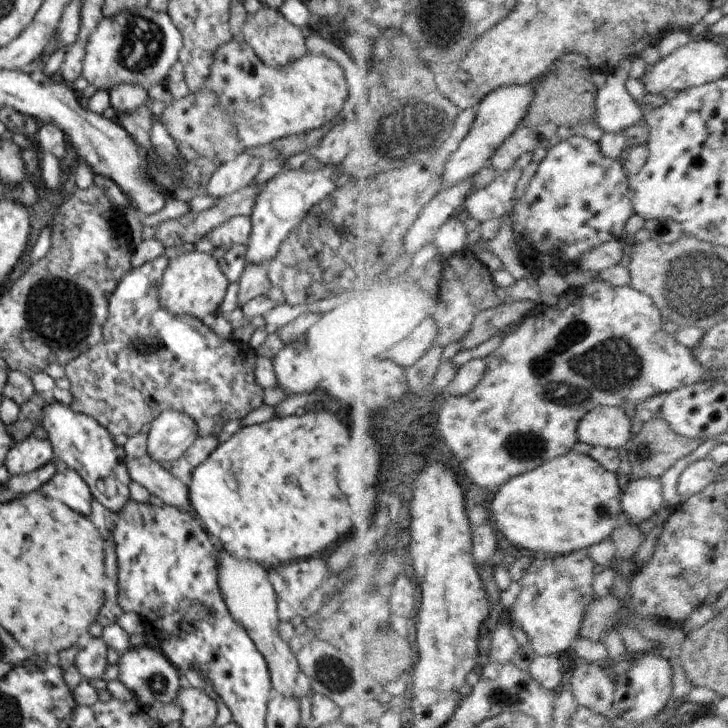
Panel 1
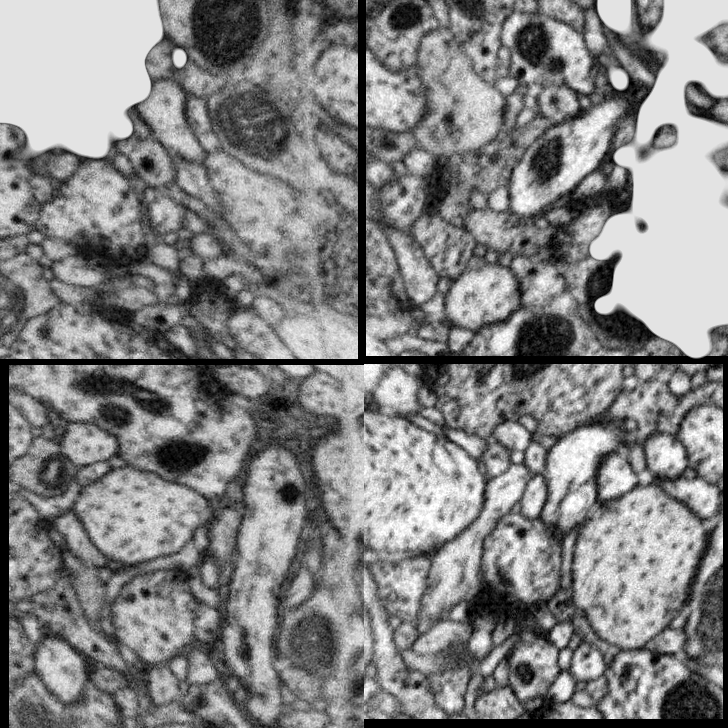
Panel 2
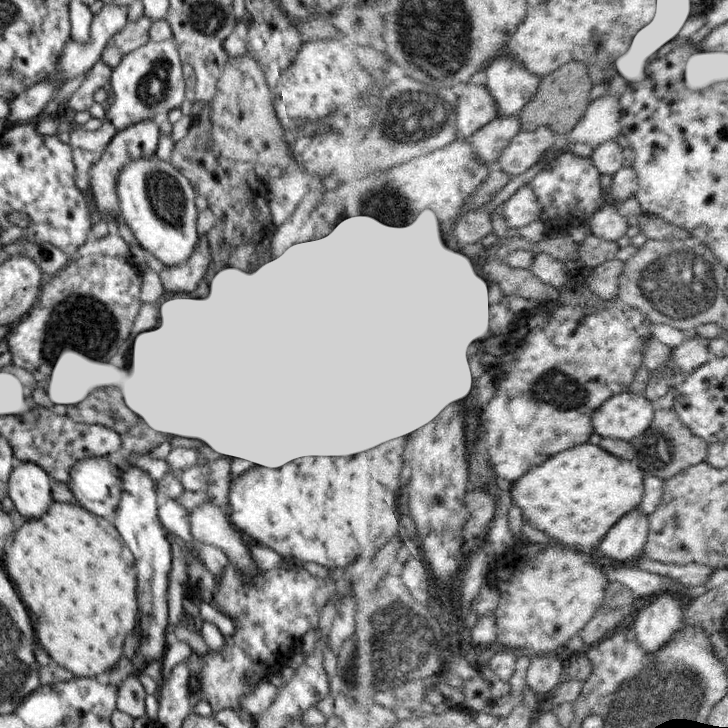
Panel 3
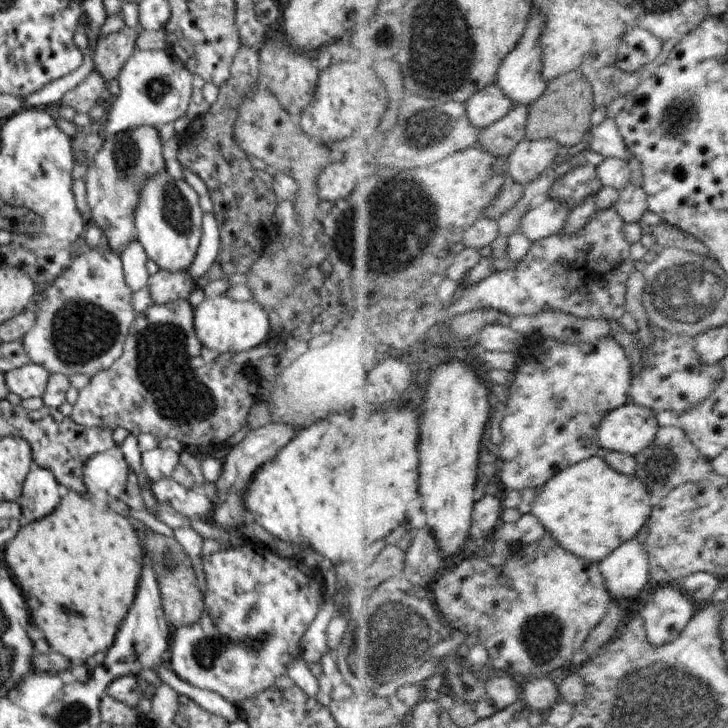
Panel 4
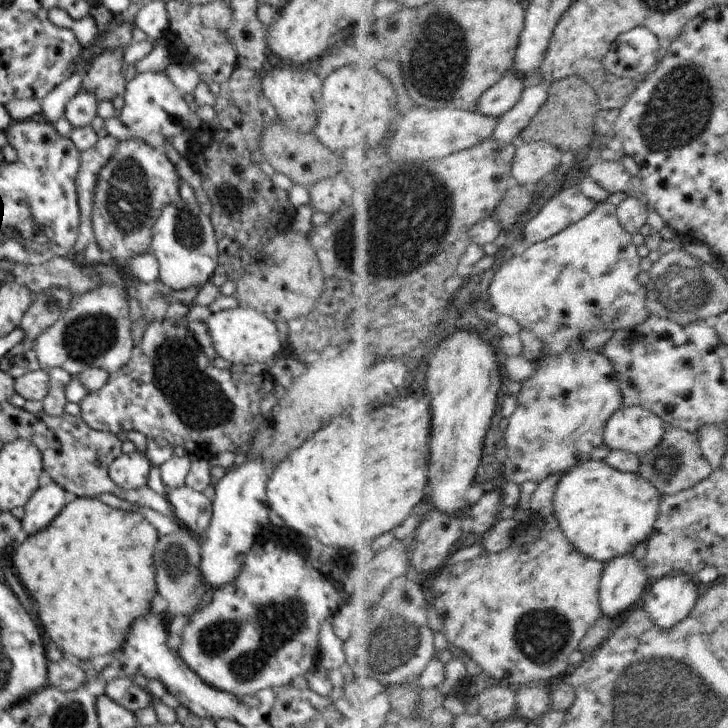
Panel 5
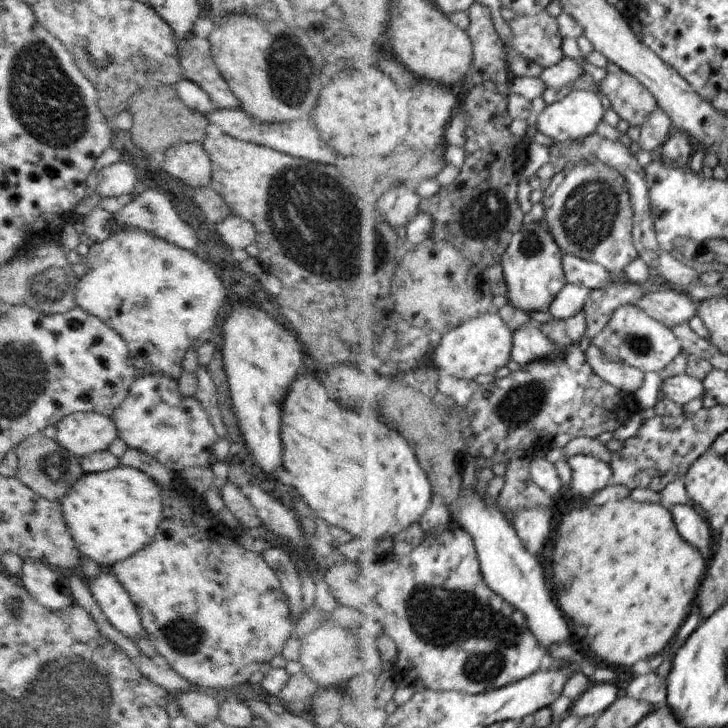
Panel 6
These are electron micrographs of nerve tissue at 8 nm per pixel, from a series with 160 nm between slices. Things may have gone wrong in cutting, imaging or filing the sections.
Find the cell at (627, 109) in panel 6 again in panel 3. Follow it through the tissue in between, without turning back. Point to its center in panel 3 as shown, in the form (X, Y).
(133, 36)

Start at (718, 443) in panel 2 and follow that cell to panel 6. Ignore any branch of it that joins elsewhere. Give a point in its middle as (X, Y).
(717, 491)

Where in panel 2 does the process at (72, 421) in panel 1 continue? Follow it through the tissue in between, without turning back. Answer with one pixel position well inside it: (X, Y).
(571, 468)

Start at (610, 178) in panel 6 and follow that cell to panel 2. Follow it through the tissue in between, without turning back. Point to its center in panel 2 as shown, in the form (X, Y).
(560, 104)

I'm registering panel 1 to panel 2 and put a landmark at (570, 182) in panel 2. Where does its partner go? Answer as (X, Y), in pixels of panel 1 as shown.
(120, 195)

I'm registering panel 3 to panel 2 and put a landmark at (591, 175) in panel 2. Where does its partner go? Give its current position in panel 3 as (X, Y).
(106, 200)

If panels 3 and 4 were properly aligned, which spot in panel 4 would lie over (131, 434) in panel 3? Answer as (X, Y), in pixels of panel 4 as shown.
(127, 428)

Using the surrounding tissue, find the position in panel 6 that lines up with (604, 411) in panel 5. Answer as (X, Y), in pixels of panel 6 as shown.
(123, 411)

